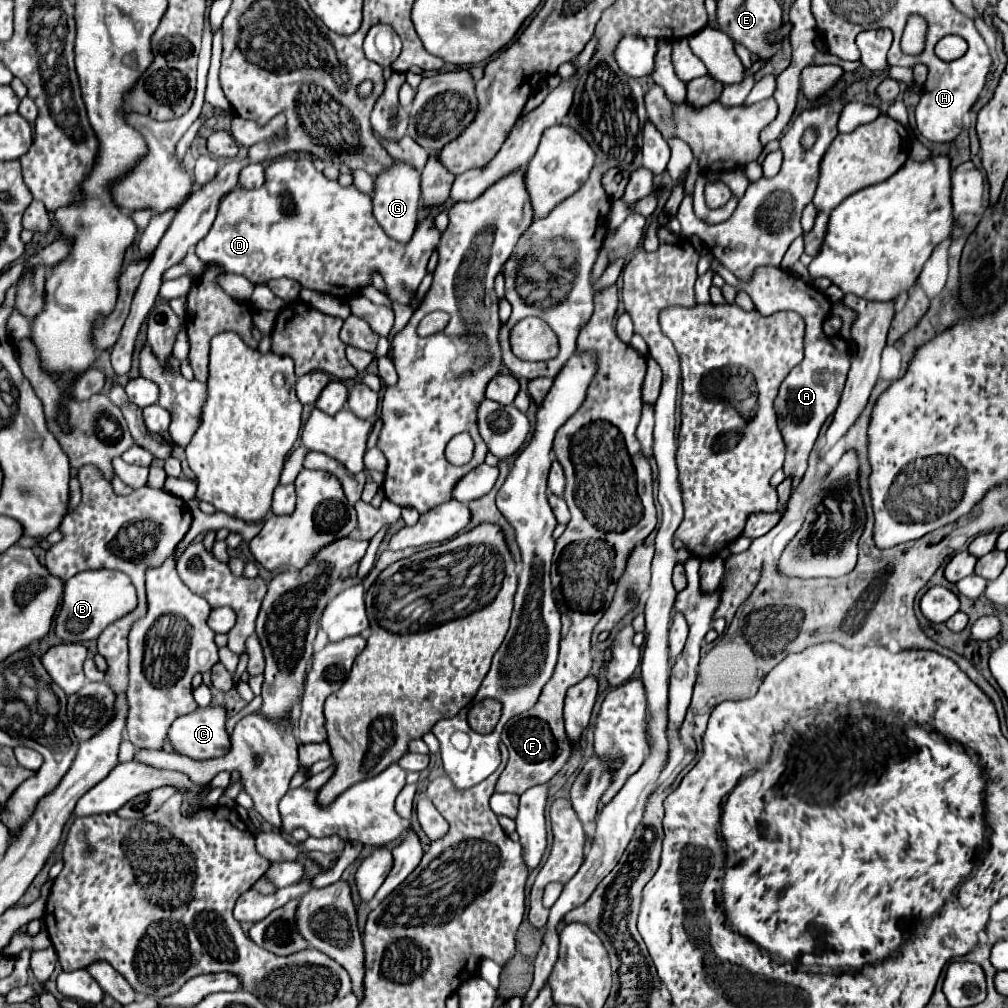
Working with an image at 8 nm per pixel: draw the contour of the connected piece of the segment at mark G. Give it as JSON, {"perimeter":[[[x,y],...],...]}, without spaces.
{"perimeter":[[[394,161],[390,167],[384,167],[380,175],[374,179],[374,217],[384,227],[384,231],[400,241],[406,243],[418,221],[418,205],[420,205],[420,171],[408,163]]]}

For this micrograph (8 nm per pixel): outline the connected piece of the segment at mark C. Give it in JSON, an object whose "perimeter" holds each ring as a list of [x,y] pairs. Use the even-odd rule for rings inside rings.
{"perimeter":[[[204,707],[190,715],[178,717],[170,731],[168,741],[174,753],[194,761],[222,757],[228,751],[230,737],[226,733],[226,707]]]}

